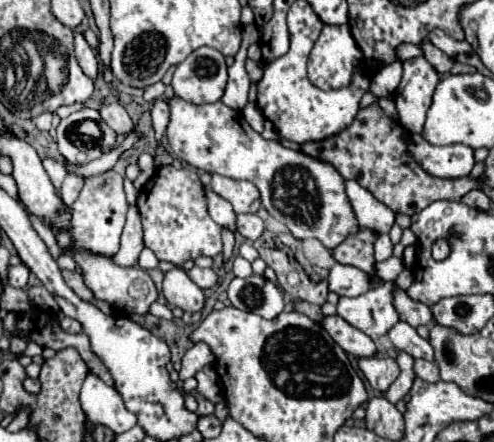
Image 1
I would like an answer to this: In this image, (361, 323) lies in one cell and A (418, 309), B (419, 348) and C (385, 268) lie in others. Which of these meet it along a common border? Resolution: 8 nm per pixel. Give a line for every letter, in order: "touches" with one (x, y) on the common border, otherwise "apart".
A: touches (393, 303)
B: touches (391, 328)
C: touches (385, 281)

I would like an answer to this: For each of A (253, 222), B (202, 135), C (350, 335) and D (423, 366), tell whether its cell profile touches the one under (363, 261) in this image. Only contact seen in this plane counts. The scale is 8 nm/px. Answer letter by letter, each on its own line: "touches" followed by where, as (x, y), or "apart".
A: apart
B: touches (346, 238)
C: apart
D: apart

